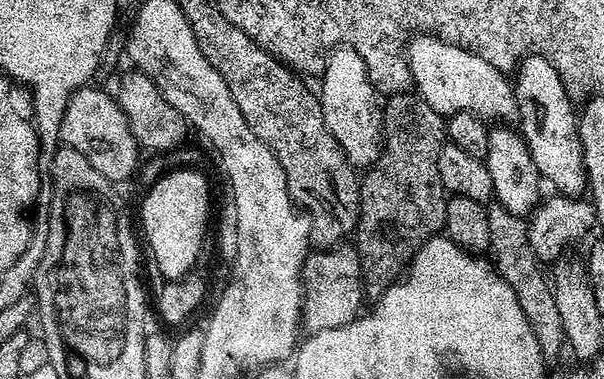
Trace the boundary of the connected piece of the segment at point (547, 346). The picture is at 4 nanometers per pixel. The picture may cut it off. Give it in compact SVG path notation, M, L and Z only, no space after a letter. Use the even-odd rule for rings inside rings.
M492 203L488 205L490 219L490 253L494 258L494 268L500 272L502 279L510 283L514 295L518 295L518 307L526 315L531 330L542 351L545 360L552 361L561 349L564 349L565 338L558 307L554 303L554 295L549 278L542 270L542 263L534 255L534 247L530 247L528 221L525 218L506 211L506 207Z

